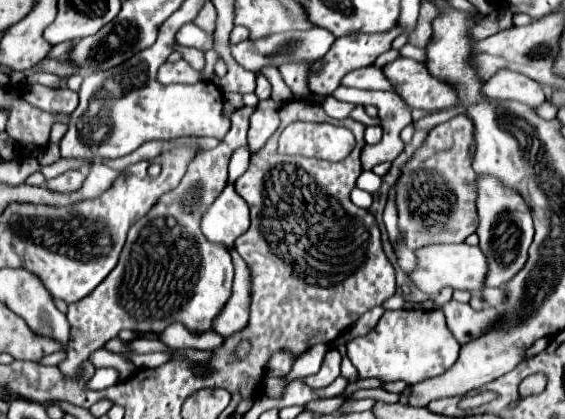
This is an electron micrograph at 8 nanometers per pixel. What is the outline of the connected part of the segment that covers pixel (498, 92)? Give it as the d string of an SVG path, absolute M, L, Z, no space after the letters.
M501 68L493 74L493 78L487 80L483 92L491 98L503 98L503 100L519 100L527 106L539 106L545 100L543 88L539 88L537 82L531 78L513 72L509 68Z

